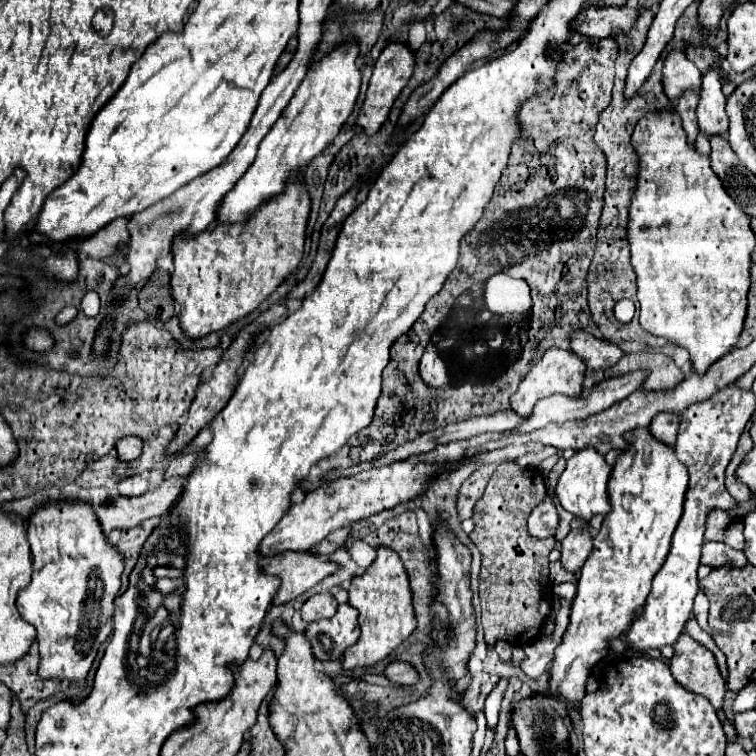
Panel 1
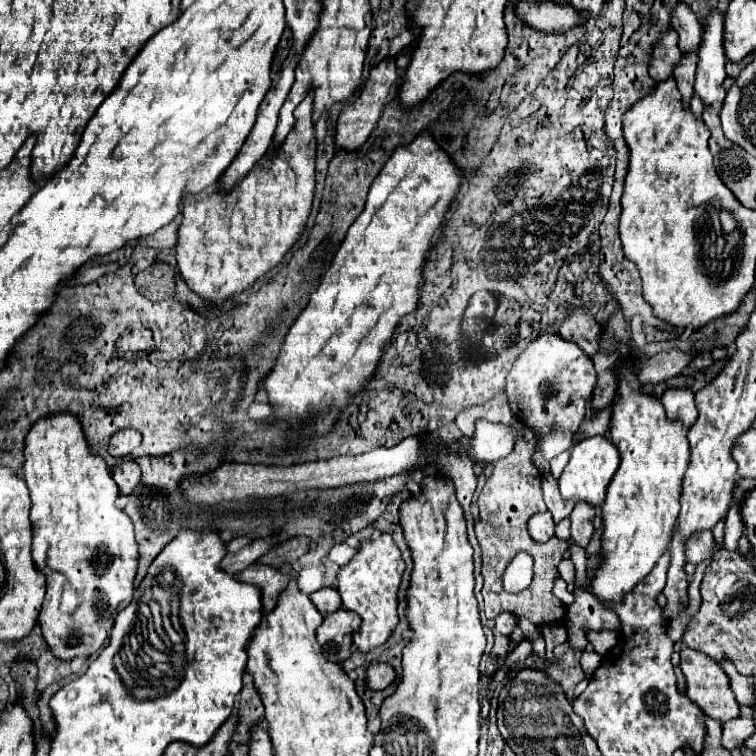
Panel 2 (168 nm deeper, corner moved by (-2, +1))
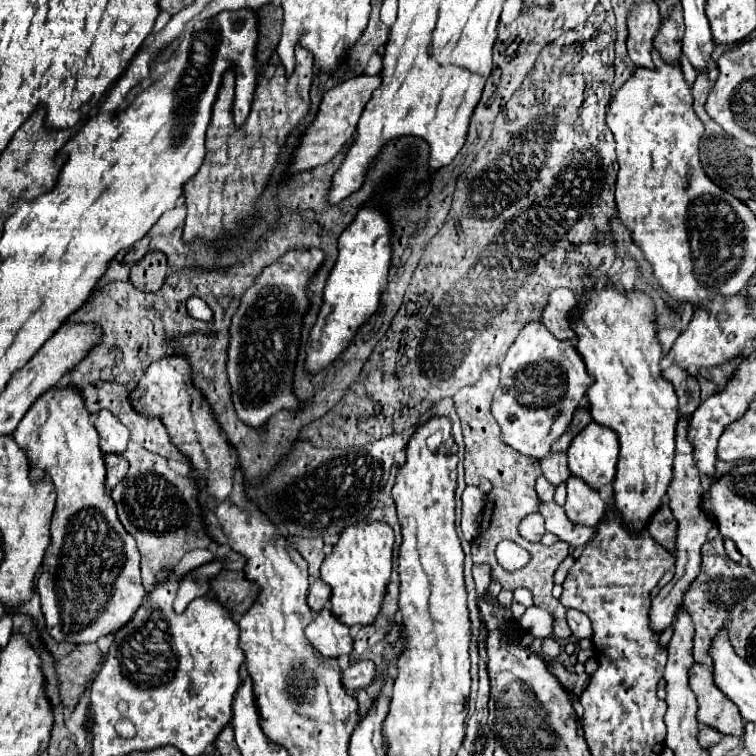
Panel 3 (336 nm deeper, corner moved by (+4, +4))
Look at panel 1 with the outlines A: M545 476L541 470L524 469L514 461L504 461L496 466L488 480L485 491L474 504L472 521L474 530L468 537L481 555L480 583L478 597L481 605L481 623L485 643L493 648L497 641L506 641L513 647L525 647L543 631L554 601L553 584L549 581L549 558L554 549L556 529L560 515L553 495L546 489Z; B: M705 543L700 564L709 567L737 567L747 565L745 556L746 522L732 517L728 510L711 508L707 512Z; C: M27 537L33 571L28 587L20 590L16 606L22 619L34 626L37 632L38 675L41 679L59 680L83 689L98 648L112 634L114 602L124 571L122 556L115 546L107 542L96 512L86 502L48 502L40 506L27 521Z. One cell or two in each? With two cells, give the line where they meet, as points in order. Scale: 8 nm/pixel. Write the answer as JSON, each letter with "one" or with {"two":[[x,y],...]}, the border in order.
{"A":{"two":[[547,491],[527,516],[526,528],[532,536],[538,538],[553,537]]},"B":{"two":[[706,541],[715,540],[723,542],[743,551]]},"C":"one"}

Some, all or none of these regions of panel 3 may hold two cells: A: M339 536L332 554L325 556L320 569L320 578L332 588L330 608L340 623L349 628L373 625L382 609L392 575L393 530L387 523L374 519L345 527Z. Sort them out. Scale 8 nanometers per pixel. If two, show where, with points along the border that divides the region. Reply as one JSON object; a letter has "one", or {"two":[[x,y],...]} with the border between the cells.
{"A":"one"}

